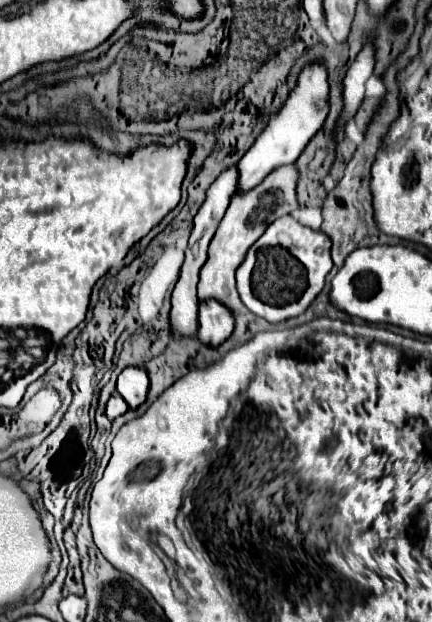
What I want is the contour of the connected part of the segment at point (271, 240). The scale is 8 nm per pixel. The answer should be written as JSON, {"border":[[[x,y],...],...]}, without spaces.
{"border":[[[293,216],[277,218],[265,234],[249,248],[237,270],[237,290],[243,304],[269,322],[299,316],[323,290],[325,278],[333,268],[331,240],[323,232],[303,226]]]}

